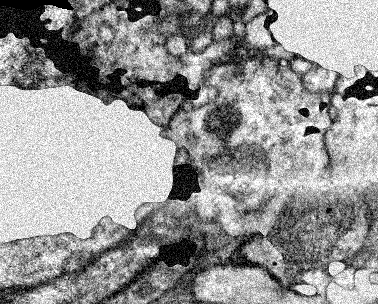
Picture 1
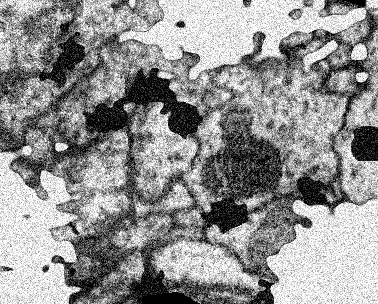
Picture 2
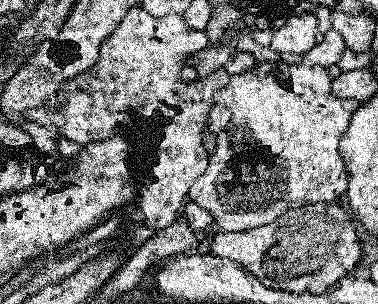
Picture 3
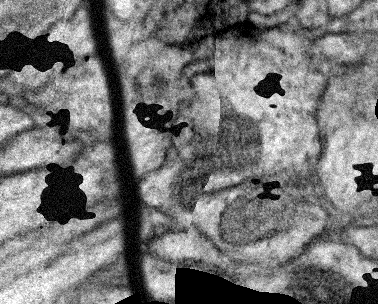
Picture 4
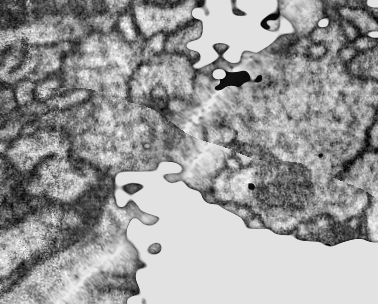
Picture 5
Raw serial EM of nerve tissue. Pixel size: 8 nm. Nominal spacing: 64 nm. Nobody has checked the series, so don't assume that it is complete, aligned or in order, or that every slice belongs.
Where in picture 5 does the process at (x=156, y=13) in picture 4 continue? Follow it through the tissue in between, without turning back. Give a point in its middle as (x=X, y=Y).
(x=156, y=45)

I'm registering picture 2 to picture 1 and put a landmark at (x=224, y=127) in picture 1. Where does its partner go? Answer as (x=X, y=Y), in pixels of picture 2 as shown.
(x=237, y=124)

